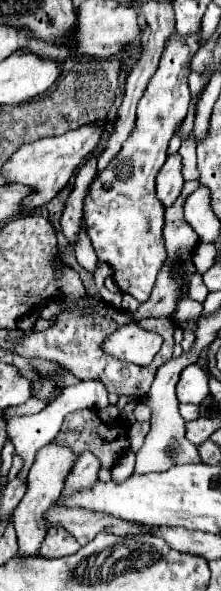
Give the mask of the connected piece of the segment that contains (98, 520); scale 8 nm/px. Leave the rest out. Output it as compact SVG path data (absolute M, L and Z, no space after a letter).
M51 507L45 515L47 527L65 527L79 545L87 545L99 531L111 531L115 535L145 535L145 525L129 523L113 515L97 515L97 511L83 511L83 507Z

